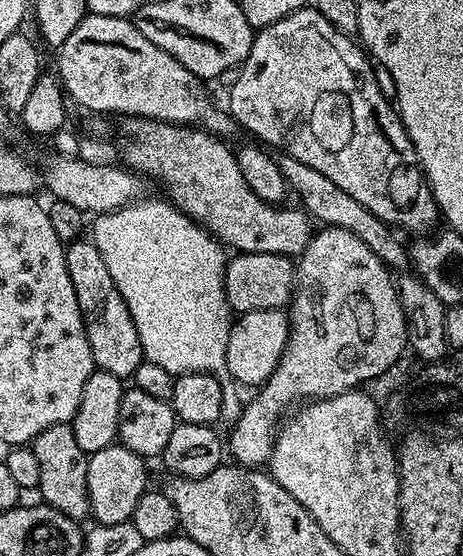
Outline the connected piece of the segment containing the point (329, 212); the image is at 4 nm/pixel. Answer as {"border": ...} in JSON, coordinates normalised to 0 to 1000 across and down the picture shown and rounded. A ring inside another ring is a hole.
{"border":[[[611,273],[598,275],[594,286],[603,308],[609,309],[611,320],[622,327],[624,340],[635,349],[641,349],[650,360],[646,363],[650,372],[680,397],[698,405],[739,408],[756,417],[765,417],[851,489],[868,489],[883,480],[883,448],[877,442],[870,444],[866,435],[847,423],[853,419],[836,399],[825,397],[823,392],[808,388],[795,376],[782,372],[773,360],[765,360],[760,353],[741,345],[730,331],[721,331],[717,324],[706,322],[695,309],[680,308],[667,297],[652,295],[648,290],[635,288],[624,277]]]}

